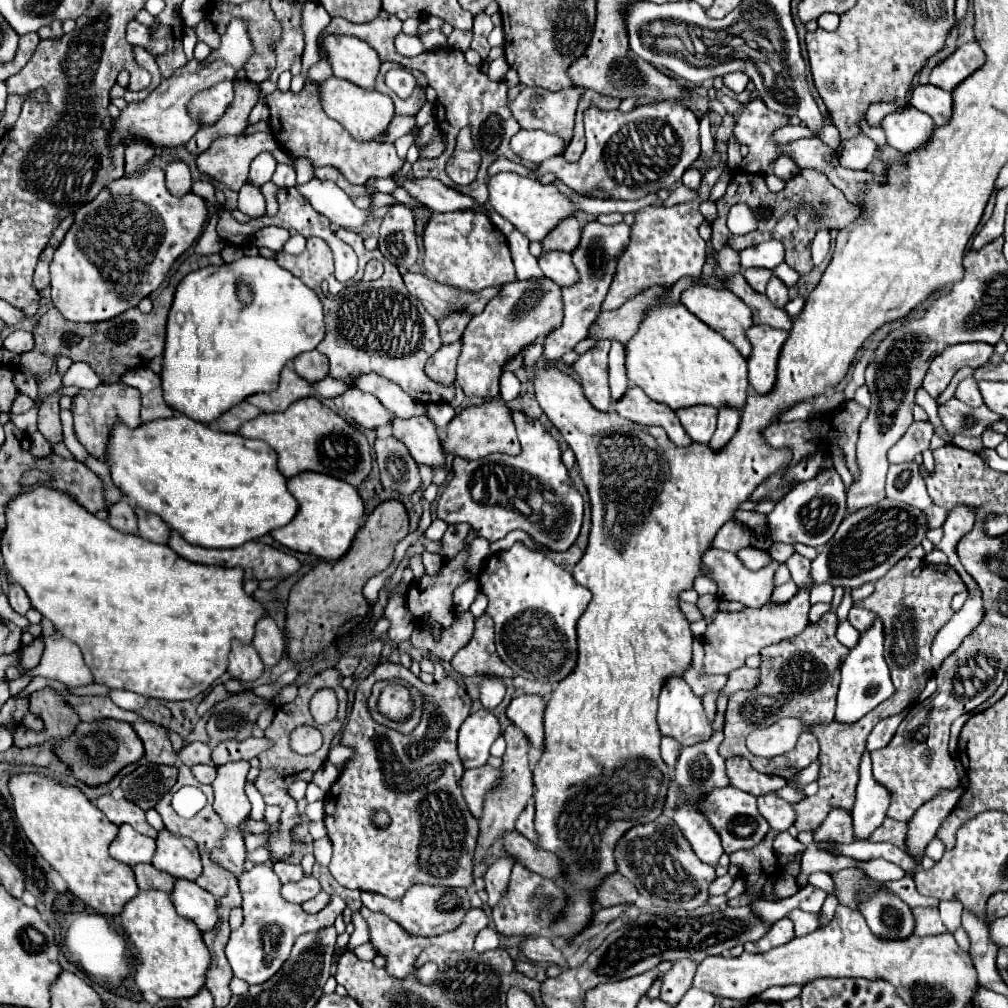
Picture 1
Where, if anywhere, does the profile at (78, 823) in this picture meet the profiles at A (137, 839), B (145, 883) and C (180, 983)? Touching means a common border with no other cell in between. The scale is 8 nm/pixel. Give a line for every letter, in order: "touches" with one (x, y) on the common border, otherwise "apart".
A: touches (112, 856)
B: touches (134, 878)
C: touches (127, 901)

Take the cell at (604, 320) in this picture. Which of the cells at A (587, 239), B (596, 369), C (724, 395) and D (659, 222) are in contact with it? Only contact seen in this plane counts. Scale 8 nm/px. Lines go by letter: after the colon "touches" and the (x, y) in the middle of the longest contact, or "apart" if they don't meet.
A: touches (593, 323)
B: touches (603, 339)
C: touches (643, 314)
D: touches (634, 296)

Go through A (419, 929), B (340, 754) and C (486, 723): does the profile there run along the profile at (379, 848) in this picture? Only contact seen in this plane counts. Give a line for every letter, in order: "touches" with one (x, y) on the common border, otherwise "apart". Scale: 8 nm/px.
A: touches (405, 893)
B: touches (349, 755)
C: touches (457, 743)

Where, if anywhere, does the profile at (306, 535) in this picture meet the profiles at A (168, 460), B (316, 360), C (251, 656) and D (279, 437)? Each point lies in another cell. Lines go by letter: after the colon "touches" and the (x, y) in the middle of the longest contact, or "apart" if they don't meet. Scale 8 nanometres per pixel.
A: touches (296, 510)
B: apart
C: apart
D: touches (325, 474)

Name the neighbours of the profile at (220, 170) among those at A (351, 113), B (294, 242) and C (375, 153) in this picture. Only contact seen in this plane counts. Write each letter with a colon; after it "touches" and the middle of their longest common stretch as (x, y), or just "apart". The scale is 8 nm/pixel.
A: apart
B: apart
C: touches (274, 139)

